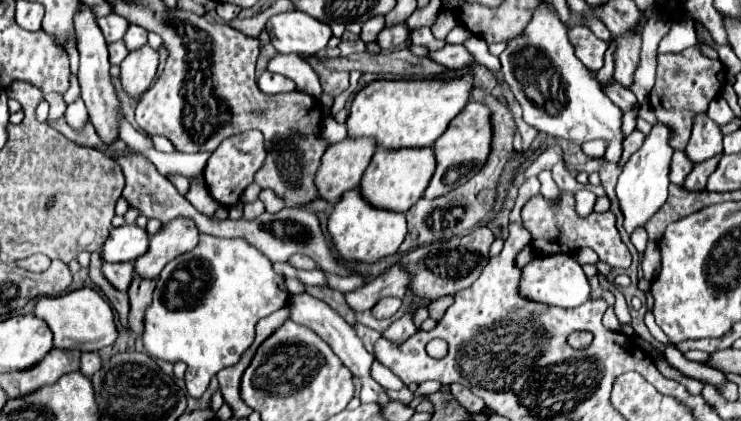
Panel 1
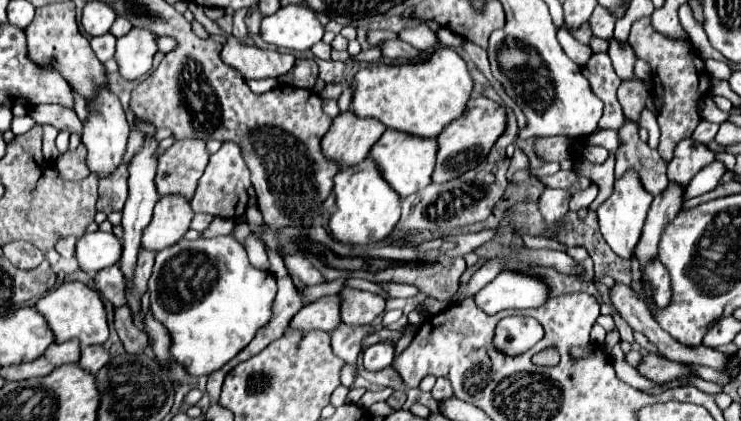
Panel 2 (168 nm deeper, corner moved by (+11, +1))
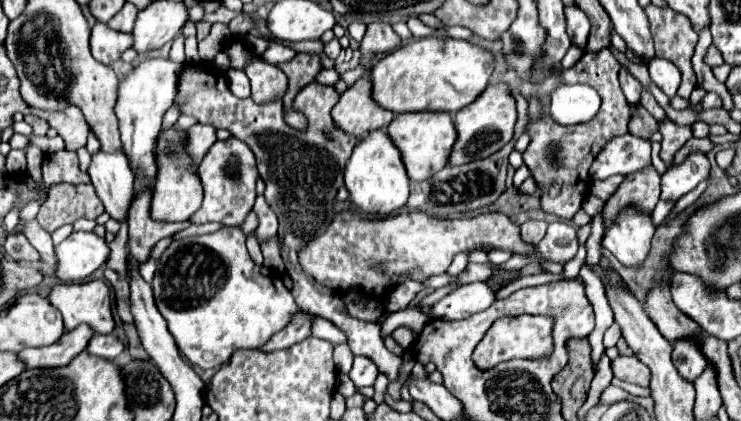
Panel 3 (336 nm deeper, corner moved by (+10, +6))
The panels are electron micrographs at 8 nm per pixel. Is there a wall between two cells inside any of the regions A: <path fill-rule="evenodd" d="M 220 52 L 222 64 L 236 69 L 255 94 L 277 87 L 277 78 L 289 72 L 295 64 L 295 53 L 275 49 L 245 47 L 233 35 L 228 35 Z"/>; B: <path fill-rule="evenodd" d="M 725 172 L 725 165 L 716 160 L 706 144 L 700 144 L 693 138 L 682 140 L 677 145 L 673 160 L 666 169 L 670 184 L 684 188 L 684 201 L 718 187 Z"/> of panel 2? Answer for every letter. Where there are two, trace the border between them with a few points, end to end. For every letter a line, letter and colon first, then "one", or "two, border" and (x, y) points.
A: two, border (276, 78), (267, 77), (246, 80)
B: two, border (716, 160), (707, 164), (684, 188)

